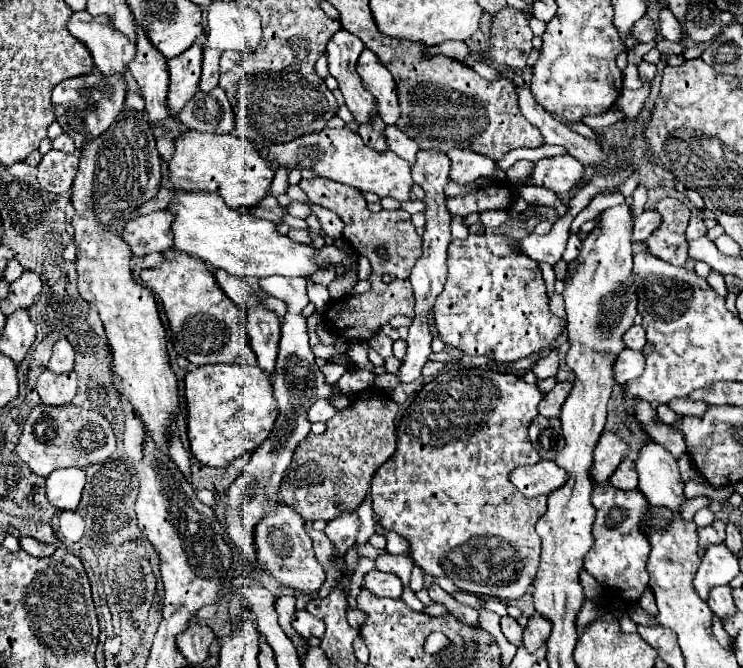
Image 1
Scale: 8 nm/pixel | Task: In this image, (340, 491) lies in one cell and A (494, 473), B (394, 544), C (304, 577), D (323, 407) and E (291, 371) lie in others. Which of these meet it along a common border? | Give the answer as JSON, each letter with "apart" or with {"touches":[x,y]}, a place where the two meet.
{"A":{"touches":[386,460]},"B":"apart","C":{"touches":[295,511]},"D":{"touches":[331,417]},"E":{"touches":[289,465]}}

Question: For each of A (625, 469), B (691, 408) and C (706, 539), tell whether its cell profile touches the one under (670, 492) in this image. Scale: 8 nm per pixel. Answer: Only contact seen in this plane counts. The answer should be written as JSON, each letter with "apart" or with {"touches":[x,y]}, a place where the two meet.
{"A":{"touches":[635,474]},"B":"apart","C":"apart"}

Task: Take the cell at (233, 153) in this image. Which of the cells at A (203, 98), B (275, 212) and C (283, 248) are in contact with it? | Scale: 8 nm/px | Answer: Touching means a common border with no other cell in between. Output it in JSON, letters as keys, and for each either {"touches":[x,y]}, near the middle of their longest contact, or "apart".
{"A":{"touches":[210,133]},"B":{"touches":[255,203]},"C":{"touches":[214,193]}}

